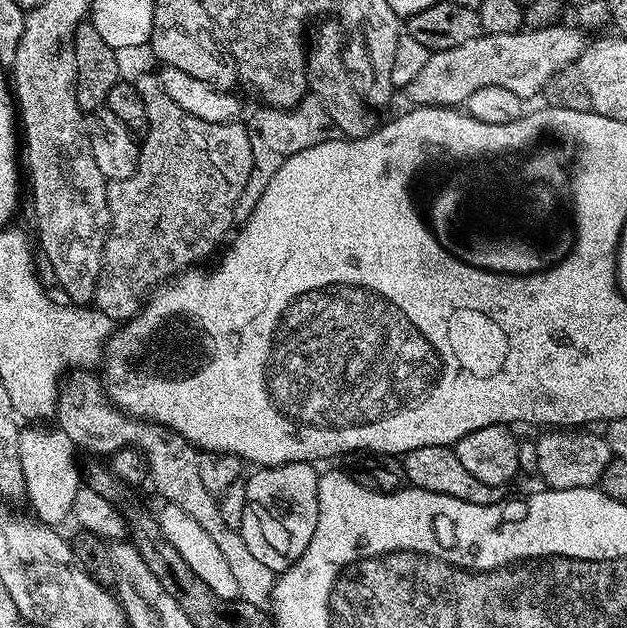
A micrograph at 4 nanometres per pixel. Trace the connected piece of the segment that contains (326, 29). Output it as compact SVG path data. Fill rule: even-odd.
M338 21L318 23L319 35L315 38L315 47L307 50L307 85L310 93L326 103L330 111L330 121L336 131L342 132L348 139L363 138L373 129L371 118L367 115L368 107L353 81L352 75L343 65L345 38L339 35L341 26ZM367 109L367 110L366 110ZM344 130L344 131L343 131Z

